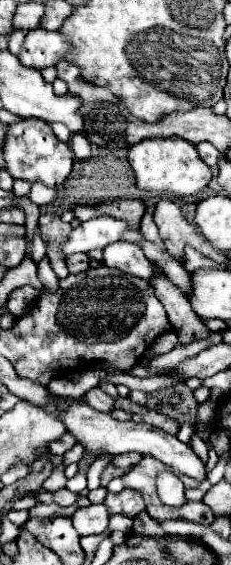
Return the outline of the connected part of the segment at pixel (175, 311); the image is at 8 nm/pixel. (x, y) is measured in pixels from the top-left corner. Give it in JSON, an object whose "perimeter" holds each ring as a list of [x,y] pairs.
{"perimeter":[[[153,275],[149,283],[155,289],[157,299],[163,303],[169,315],[169,323],[173,327],[173,333],[177,335],[177,345],[189,345],[193,341],[205,341],[211,337],[211,331],[201,323],[197,313],[189,307],[189,299],[183,295],[181,289],[175,287],[175,283],[167,275]]]}

